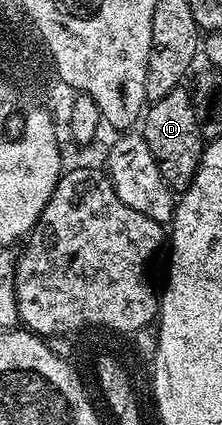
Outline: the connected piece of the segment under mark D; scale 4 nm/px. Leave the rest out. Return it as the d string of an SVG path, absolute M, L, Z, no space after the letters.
M177 88L162 96L162 100L151 103L142 118L142 133L168 185L176 192L187 190L200 166L200 157L204 155L206 145L201 123L196 121L191 93L187 89Z

